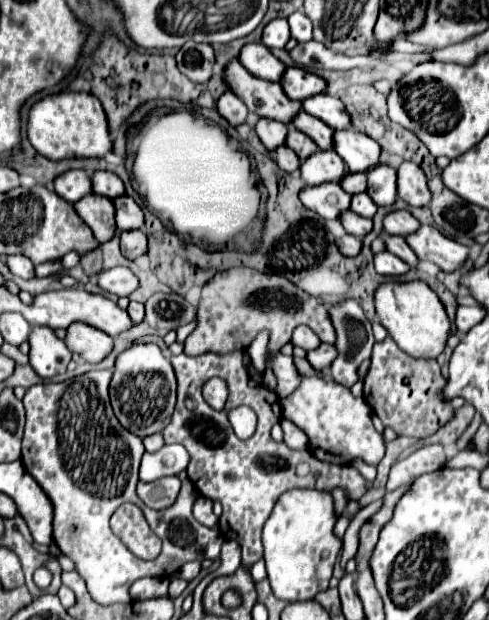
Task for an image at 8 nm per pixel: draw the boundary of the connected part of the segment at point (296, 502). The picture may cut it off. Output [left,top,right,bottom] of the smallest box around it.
[262,489,342,603]

